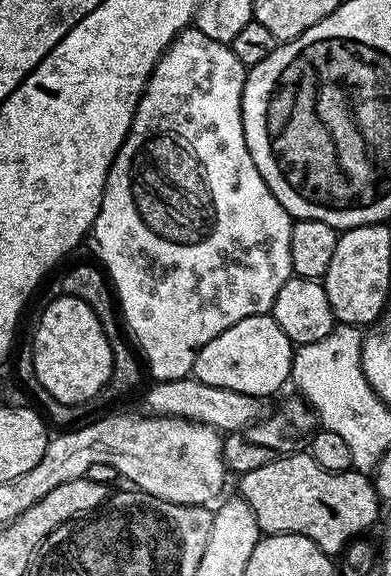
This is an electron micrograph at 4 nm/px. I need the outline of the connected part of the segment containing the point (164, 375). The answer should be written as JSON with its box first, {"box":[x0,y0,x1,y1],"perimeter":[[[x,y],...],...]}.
{"box":[91,26,295,382],"perimeter":[[[195,26],[184,28],[177,34],[177,37],[171,42],[171,46],[166,48],[164,54],[159,58],[159,62],[155,66],[151,78],[139,98],[137,109],[135,110],[135,118],[131,122],[131,130],[127,134],[123,146],[119,146],[119,154],[115,154],[115,162],[111,162],[111,170],[107,174],[107,182],[103,190],[103,202],[99,206],[99,214],[95,218],[91,229],[91,241],[93,240],[94,246],[97,247],[98,258],[96,257],[96,259],[103,265],[104,271],[111,281],[111,287],[119,305],[119,315],[143,361],[144,367],[147,369],[148,375],[150,372],[154,376],[152,379],[157,382],[162,380],[186,379],[193,371],[195,358],[199,354],[199,350],[203,350],[203,346],[207,346],[207,342],[211,342],[211,338],[219,338],[219,334],[223,334],[223,330],[235,326],[235,322],[243,322],[243,318],[263,316],[272,313],[275,294],[279,294],[279,289],[283,286],[283,282],[287,282],[290,276],[293,275],[293,267],[291,266],[291,230],[295,223],[294,217],[290,216],[287,210],[283,210],[283,206],[277,201],[275,194],[271,194],[267,182],[263,182],[263,174],[259,174],[259,170],[255,170],[255,162],[251,159],[251,150],[247,150],[247,138],[243,134],[241,99],[243,98],[246,71],[247,65],[239,62],[239,58],[235,58],[235,54],[230,45],[224,44],[223,42],[215,42],[215,38],[207,38],[207,34],[203,34]]]}

